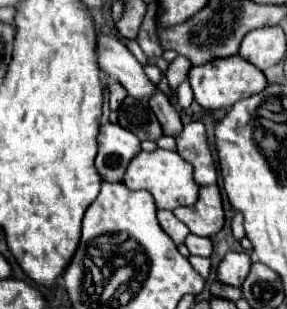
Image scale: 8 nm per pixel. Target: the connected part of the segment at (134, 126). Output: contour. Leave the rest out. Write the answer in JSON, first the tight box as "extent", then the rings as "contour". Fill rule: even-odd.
{"extent":[118,96,162,140],"contour":[[[126,96],[118,110],[118,124],[134,132],[140,140],[158,140],[162,136],[162,126],[148,108],[146,100],[136,100]]]}

